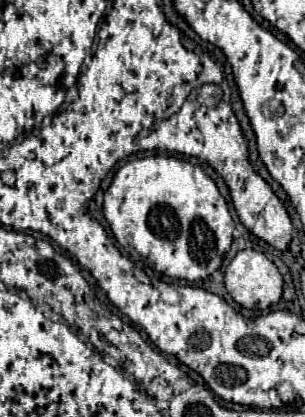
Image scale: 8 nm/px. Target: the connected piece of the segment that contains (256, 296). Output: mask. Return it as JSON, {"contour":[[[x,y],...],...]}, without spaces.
{"contour":[[[243,249],[239,251],[233,261],[227,265],[227,291],[233,297],[235,303],[239,303],[245,309],[269,309],[273,305],[279,303],[281,299],[281,291],[283,291],[283,277],[277,271],[277,267],[273,265],[273,261],[269,261],[263,253],[253,251],[253,249]]]}

